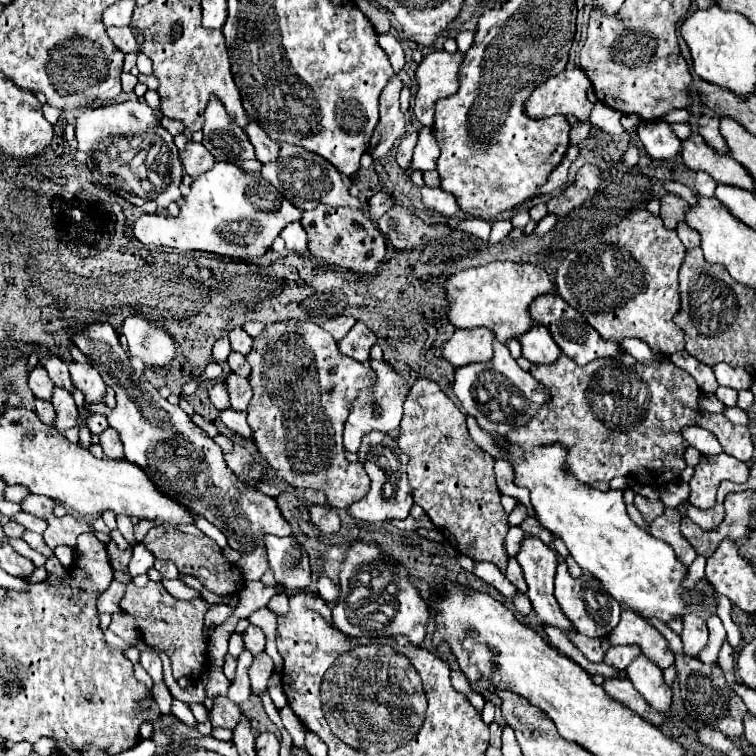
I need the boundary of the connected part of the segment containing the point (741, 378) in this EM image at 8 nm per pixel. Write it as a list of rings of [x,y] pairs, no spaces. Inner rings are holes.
[[[717,364],[713,366],[715,376],[719,386],[729,386],[735,390],[747,390],[753,384],[753,378],[749,372],[745,372],[743,368],[733,368],[729,364]]]

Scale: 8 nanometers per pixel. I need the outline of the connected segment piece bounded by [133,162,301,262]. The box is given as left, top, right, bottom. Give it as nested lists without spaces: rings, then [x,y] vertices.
[[[215,162],[211,170],[193,178],[191,192],[183,198],[177,218],[143,214],[135,222],[133,236],[145,246],[167,246],[179,252],[199,250],[249,262],[261,258],[285,224],[299,218],[301,210],[293,208],[293,204],[289,204],[289,200],[285,200],[263,176],[245,172],[237,164]]]

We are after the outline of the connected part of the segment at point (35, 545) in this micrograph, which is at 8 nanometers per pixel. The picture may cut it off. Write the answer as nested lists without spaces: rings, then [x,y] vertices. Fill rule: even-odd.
[[[26,531],[23,534],[23,540],[33,548],[33,550],[37,552],[41,552],[43,556],[51,556],[53,554],[53,550],[45,544],[45,540],[43,540],[43,536],[41,534],[32,532],[32,531]]]

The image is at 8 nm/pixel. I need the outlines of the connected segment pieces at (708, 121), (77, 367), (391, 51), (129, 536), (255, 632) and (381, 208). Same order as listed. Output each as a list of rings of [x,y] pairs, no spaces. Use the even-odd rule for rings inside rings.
[[[701,116],[697,132],[705,138],[705,142],[709,146],[713,146],[713,150],[717,150],[721,154],[729,154],[727,148],[725,148],[725,140],[723,140],[723,136],[719,132],[719,118],[715,118],[715,116]]]
[[[69,362],[69,374],[73,386],[85,394],[87,402],[103,402],[105,384],[93,366],[85,362]]]
[[[377,34],[377,44],[385,50],[385,54],[391,60],[393,70],[399,74],[403,70],[403,64],[405,64],[405,56],[403,56],[401,44],[391,34]]]
[[[119,514],[117,516],[117,530],[123,534],[123,538],[127,542],[135,544],[135,538],[133,538],[133,522],[131,522],[129,516],[125,516],[125,514]]]
[[[249,626],[247,632],[243,634],[243,642],[245,642],[245,650],[249,650],[251,654],[259,654],[265,650],[265,634],[261,628]]]
[[[377,192],[371,200],[369,200],[369,216],[373,222],[377,222],[389,208],[393,206],[393,198],[385,192]]]

